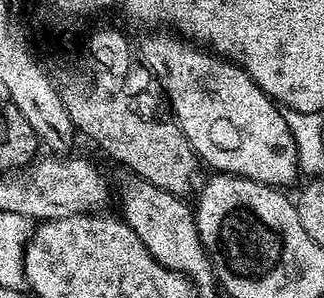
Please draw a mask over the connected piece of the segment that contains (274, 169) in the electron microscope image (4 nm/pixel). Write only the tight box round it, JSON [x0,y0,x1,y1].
[137,33,301,189]

